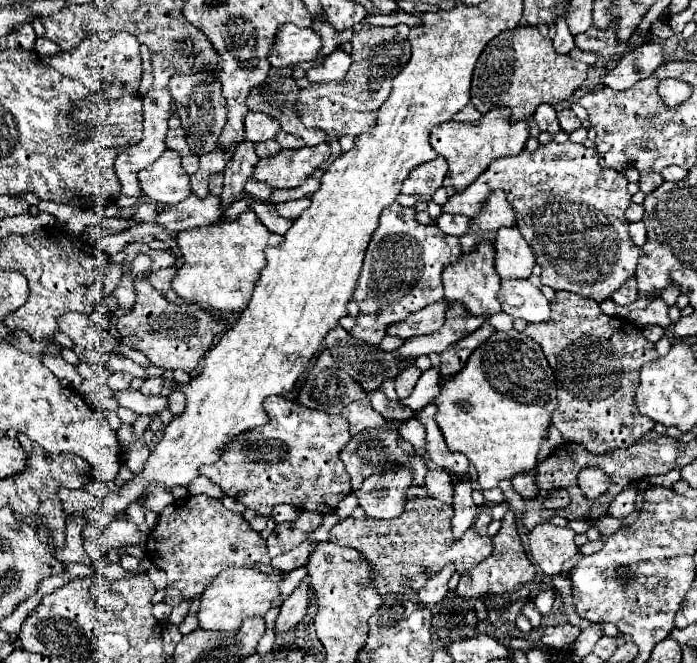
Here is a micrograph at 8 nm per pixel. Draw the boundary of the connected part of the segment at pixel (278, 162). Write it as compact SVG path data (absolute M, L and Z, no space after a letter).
M328 143L302 149L282 149L274 157L260 159L252 177L266 183L268 187L292 189L306 181L308 175L328 159L330 159Z

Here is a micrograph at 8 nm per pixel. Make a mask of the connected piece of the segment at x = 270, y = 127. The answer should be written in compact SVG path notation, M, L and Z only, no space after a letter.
M252 113L246 115L246 139L252 143L274 139L280 131L280 121L274 117L268 117L266 113Z

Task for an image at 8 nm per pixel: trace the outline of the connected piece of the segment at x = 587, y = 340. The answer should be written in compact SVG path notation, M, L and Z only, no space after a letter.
M556 291L554 301L550 303L552 315L550 321L528 323L526 333L542 347L558 385L558 403L552 413L552 425L562 433L564 441L584 443L590 453L608 453L610 449L630 447L644 433L654 429L654 421L650 417L640 415L634 405L634 393L640 381L640 369L646 361L656 359L658 353L654 345L642 335L642 331L628 323L622 317L608 317L602 313L596 301L590 301L582 295L574 295L568 291Z

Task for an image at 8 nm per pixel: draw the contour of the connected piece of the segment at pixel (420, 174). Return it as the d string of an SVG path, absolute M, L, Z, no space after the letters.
M438 156L432 161L426 161L408 173L406 181L402 183L402 193L432 197L436 189L442 187L446 171L448 171L448 163L444 157Z

